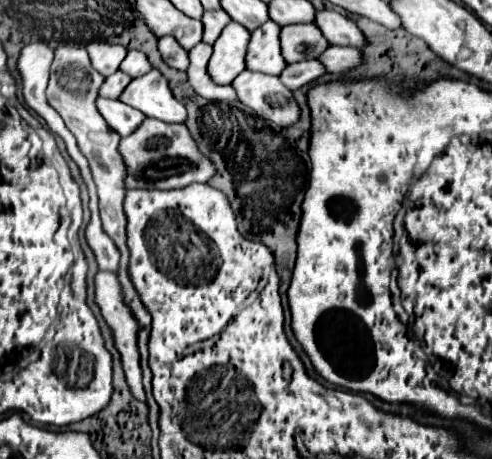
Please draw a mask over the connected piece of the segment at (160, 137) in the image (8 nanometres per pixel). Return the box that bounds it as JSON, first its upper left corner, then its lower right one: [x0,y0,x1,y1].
[119,119,217,189]

